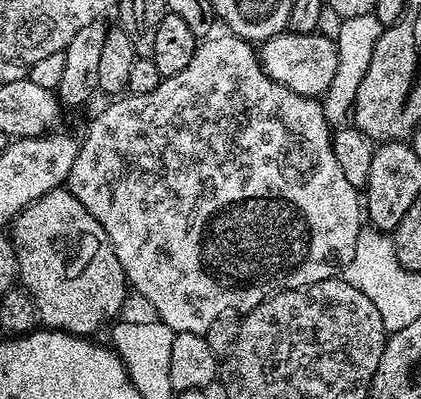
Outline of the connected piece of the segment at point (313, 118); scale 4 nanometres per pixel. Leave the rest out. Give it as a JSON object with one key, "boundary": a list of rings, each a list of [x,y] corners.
{"boundary":[[[233,33],[225,34],[215,34],[213,37],[203,38],[197,49],[192,53],[192,61],[188,61],[188,65],[184,65],[184,69],[180,69],[180,73],[165,76],[162,83],[156,85],[156,89],[152,89],[152,93],[127,94],[125,97],[118,97],[107,102],[110,104],[91,121],[90,128],[86,131],[86,140],[84,138],[81,140],[78,156],[72,165],[72,173],[68,180],[70,192],[80,201],[80,205],[84,205],[84,209],[88,209],[88,213],[92,213],[92,217],[96,217],[96,221],[100,221],[104,233],[108,233],[108,241],[114,246],[116,257],[126,274],[127,284],[133,290],[135,287],[154,306],[153,314],[176,333],[205,335],[212,321],[231,313],[245,313],[256,309],[256,305],[260,305],[266,299],[271,299],[277,291],[294,291],[297,287],[307,287],[316,281],[335,278],[339,272],[346,268],[348,261],[352,261],[352,253],[356,253],[356,237],[364,229],[364,203],[360,198],[359,188],[354,187],[352,181],[348,181],[348,177],[344,177],[344,169],[340,169],[340,165],[336,162],[332,124],[325,117],[323,104],[317,98],[302,96],[300,93],[293,92],[292,89],[286,88],[283,84],[275,83],[274,79],[262,67],[259,52],[255,48],[250,48],[253,46],[247,40],[241,39]]]}

